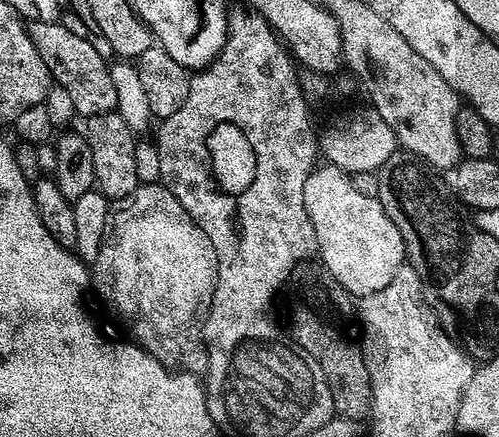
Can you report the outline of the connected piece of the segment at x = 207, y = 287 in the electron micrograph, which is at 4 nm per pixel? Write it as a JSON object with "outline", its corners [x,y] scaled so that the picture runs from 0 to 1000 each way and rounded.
{"outline":[[[281,419],[259,446],[222,471],[222,503],[206,540],[206,563],[186,600],[178,643],[198,668],[206,698],[257,753],[261,778],[299,803],[345,849],[393,858],[415,851],[415,792],[407,785],[407,739],[423,707],[439,604],[435,574],[403,519],[363,474],[325,419]]]}

